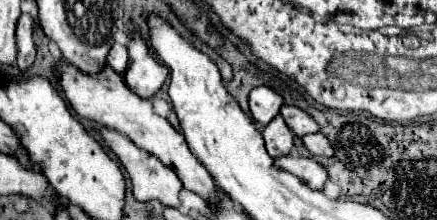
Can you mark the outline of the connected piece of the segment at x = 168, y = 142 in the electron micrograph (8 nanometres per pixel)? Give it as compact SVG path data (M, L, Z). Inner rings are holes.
M59 62L57 70L61 74L61 86L63 92L71 104L71 108L87 120L97 122L99 126L105 128L113 128L117 132L123 132L125 136L129 136L139 148L151 152L153 156L157 156L165 166L169 166L171 170L175 170L179 174L179 180L183 182L183 188L193 190L195 194L199 194L207 204L219 204L217 202L217 188L213 178L209 176L209 172L205 170L205 166L193 156L193 152L189 150L185 138L161 116L157 116L153 112L153 106L149 100L141 100L137 94L133 94L125 82L121 80L119 74L115 74L113 70L105 68L101 74L97 74L95 78L89 74L81 74L81 70L73 70L73 66L69 66L69 62Z

